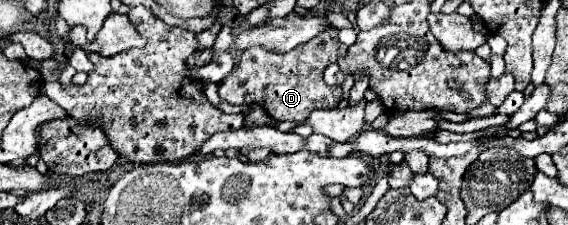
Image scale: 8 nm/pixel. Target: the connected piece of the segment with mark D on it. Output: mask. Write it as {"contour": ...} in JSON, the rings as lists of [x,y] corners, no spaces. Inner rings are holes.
{"contour":[[[337,28],[323,30],[305,44],[299,44],[287,54],[271,54],[261,46],[245,50],[231,74],[219,84],[219,98],[223,102],[241,106],[241,104],[261,105],[273,120],[291,120],[303,122],[313,110],[335,108],[341,100],[337,88],[329,88],[323,82],[323,72],[329,64],[341,60],[347,54],[347,46],[339,42]]]}

